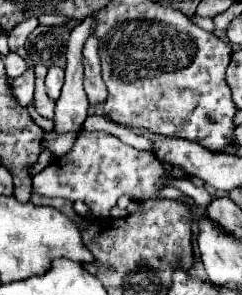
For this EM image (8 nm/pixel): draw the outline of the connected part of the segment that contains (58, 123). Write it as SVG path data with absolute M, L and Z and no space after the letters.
M87 17L81 25L77 25L69 37L69 47L67 47L67 67L65 67L65 85L61 91L61 97L55 105L55 131L57 133L67 133L67 131L81 131L83 121L87 119L87 109L89 101L83 89L83 43L87 37L93 33L95 19Z

